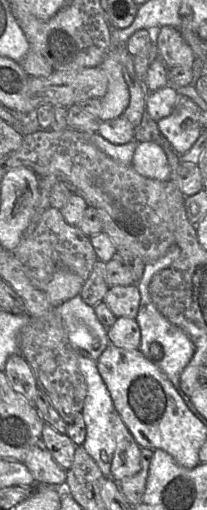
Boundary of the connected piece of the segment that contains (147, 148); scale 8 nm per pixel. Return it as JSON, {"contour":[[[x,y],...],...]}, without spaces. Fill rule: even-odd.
{"contour":[[[138,142],[130,164],[140,175],[157,180],[169,177],[171,170],[164,149],[153,142]]]}

